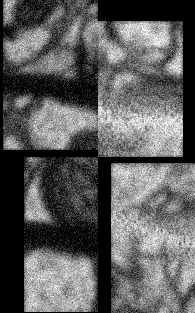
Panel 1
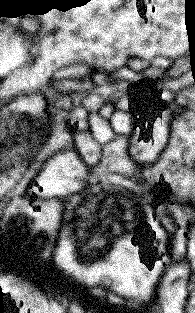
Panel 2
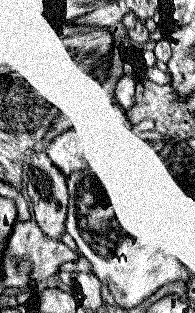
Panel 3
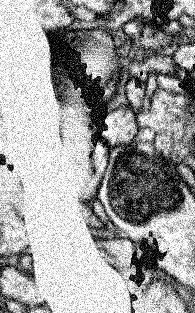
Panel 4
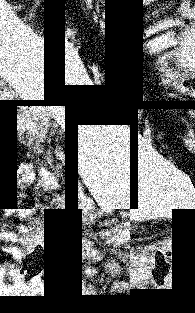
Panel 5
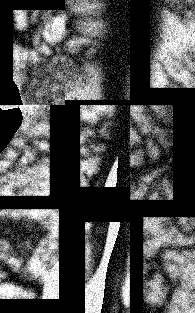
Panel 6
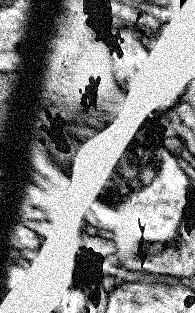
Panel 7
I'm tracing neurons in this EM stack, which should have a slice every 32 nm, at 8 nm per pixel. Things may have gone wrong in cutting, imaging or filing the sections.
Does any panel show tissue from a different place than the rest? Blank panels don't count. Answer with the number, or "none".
6

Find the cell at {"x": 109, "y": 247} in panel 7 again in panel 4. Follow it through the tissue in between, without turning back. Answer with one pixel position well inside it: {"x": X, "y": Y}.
{"x": 118, "y": 253}

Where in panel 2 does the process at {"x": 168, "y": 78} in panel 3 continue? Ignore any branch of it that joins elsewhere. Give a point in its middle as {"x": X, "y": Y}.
{"x": 121, "y": 121}

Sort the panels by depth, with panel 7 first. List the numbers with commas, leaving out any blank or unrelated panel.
7, 2, 5, 1, 3, 4

